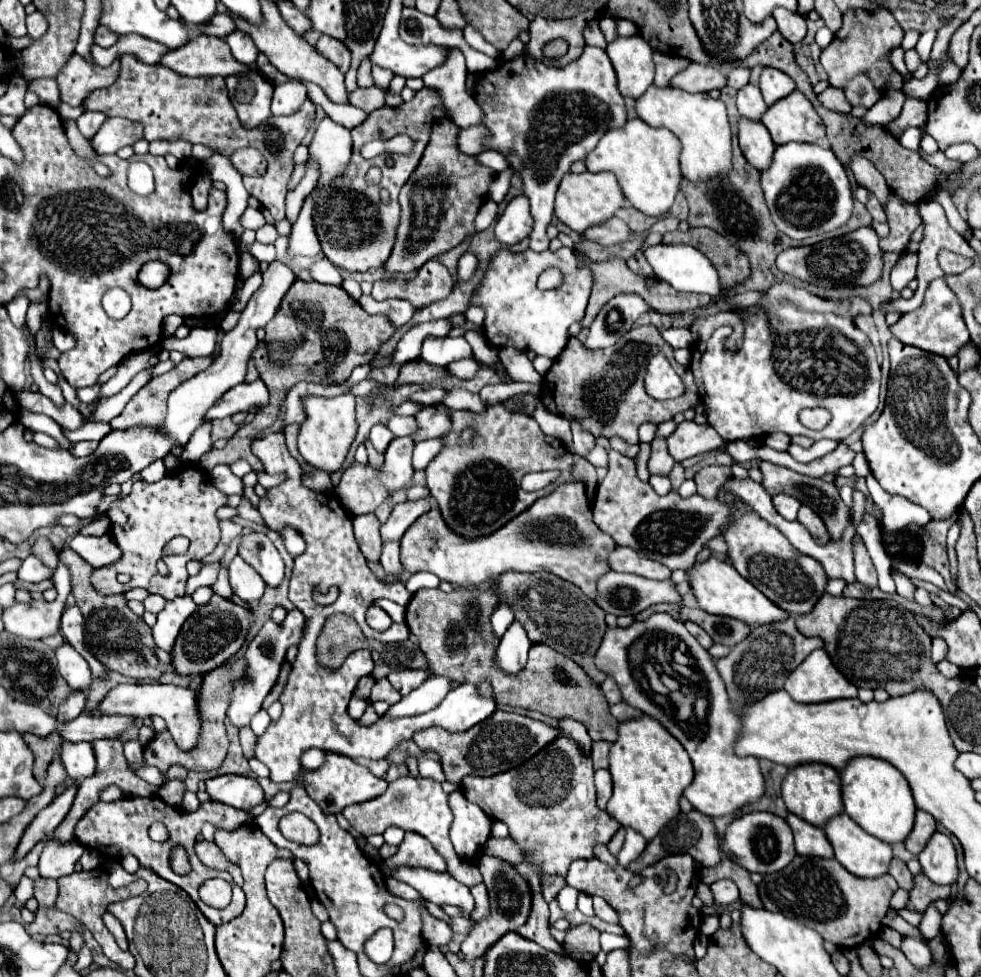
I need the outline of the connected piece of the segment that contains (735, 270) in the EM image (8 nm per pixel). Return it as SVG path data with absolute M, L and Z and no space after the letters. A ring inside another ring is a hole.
M706 227L688 229L686 233L672 231L662 237L662 243L666 245L684 243L684 245L692 245L698 251L702 251L716 267L722 291L740 287L750 275L750 265L746 261L746 255L738 253L734 245L730 245L724 237L718 237L718 233L714 233L712 229L706 229Z

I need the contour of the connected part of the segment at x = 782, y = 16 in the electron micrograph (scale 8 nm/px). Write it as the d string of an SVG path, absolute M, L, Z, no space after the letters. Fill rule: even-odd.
M776 9L772 15L778 23L778 31L790 43L800 43L806 35L806 19L798 13L790 13L786 9Z

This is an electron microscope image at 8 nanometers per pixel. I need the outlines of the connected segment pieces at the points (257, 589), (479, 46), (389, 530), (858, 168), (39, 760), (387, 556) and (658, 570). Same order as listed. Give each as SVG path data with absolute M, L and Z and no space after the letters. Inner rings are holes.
M236 555L232 565L228 567L228 571L230 571L232 591L238 599L242 599L246 603L260 601L260 597L264 595L266 583L262 581L262 577L246 561L242 561L242 557Z
M466 25L466 29L464 29L464 39L466 39L466 43L470 45L470 47L474 47L476 51L482 51L482 53L486 53L488 57L498 57L500 53L496 51L496 47L494 45L490 45L490 43L486 43L484 39L482 39L482 35L472 27L472 25Z
M406 501L394 507L394 511L390 513L388 521L380 527L382 533L382 541L400 541L402 535L406 533L406 529L426 511L432 509L430 501Z
M856 157L856 159L852 161L852 173L854 173L858 185L862 185L862 187L866 187L868 191L872 191L872 193L878 197L878 201L880 201L882 205L886 205L886 201L888 201L888 197L890 197L890 189L888 189L888 185L886 185L884 177L872 167L870 161L866 161L864 157Z
M24 733L24 739L28 743L28 747L34 751L34 777L42 779L42 775L46 773L54 753L62 747L64 739L60 733L50 733L46 737L34 737L30 733Z
M398 543L384 545L382 557L380 557L380 565L384 567L384 571L386 571L388 575L394 575L396 579L400 577L400 573L402 573L402 563L400 563L400 559L398 559Z
M616 547L614 553L610 553L610 567L614 571L640 575L640 577L654 579L654 581L664 581L664 579L670 579L672 575L672 571L666 565L644 559L630 547Z

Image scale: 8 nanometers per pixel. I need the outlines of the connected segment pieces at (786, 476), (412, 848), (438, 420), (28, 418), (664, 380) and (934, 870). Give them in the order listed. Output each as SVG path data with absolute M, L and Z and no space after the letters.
M762 461L762 473L764 473L764 489L770 493L770 495L776 495L776 493L788 493L792 497L796 497L800 503L808 505L814 513L818 513L818 517L824 521L832 541L840 541L842 535L844 535L844 529L850 525L850 511L848 507L844 505L840 493L838 493L838 487L834 483L826 483L822 479L814 479L814 477L806 477L806 475L800 475L796 471L790 471L786 467L780 467L780 465L774 465L770 461Z
M406 831L404 841L398 845L398 853L390 859L386 859L388 867L396 865L410 865L410 867L424 867L432 871L446 871L446 861L440 853L422 837L420 833Z
M444 403L424 407L416 415L416 421L418 421L418 433L414 435L414 441L442 437L444 433L448 433L452 429L452 417L450 417Z
M24 411L20 413L20 423L32 431L42 431L42 433L48 433L50 437L54 437L58 441L60 448L69 450L71 442L62 435L58 423L54 423L50 417L42 415L42 413L30 413L30 411Z
M656 355L646 373L646 391L656 399L680 397L684 393L682 377L672 369L670 361L664 355Z
M936 831L926 849L918 855L924 875L938 885L954 885L958 881L958 859L954 843L948 835Z

